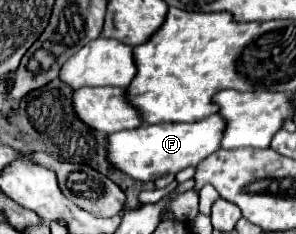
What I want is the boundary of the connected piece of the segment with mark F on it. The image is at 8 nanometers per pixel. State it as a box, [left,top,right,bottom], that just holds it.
[108,114,226,182]

